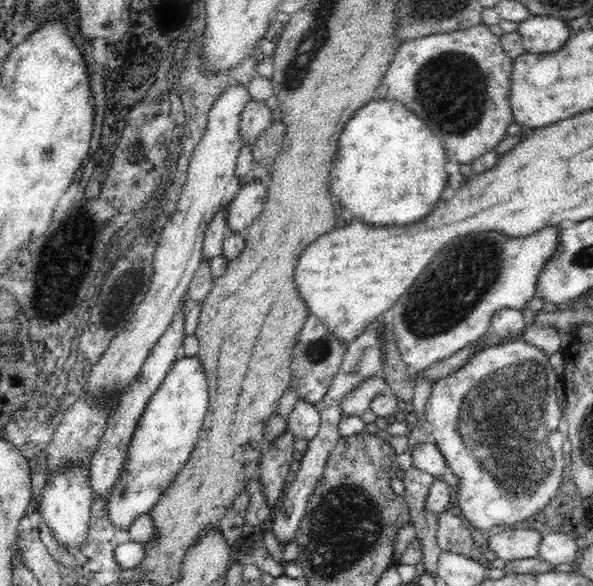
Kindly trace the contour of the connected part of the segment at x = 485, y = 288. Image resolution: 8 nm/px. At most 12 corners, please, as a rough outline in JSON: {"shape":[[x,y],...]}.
{"shape":[[555,224],[450,240],[390,309],[413,373],[523,310]]}

